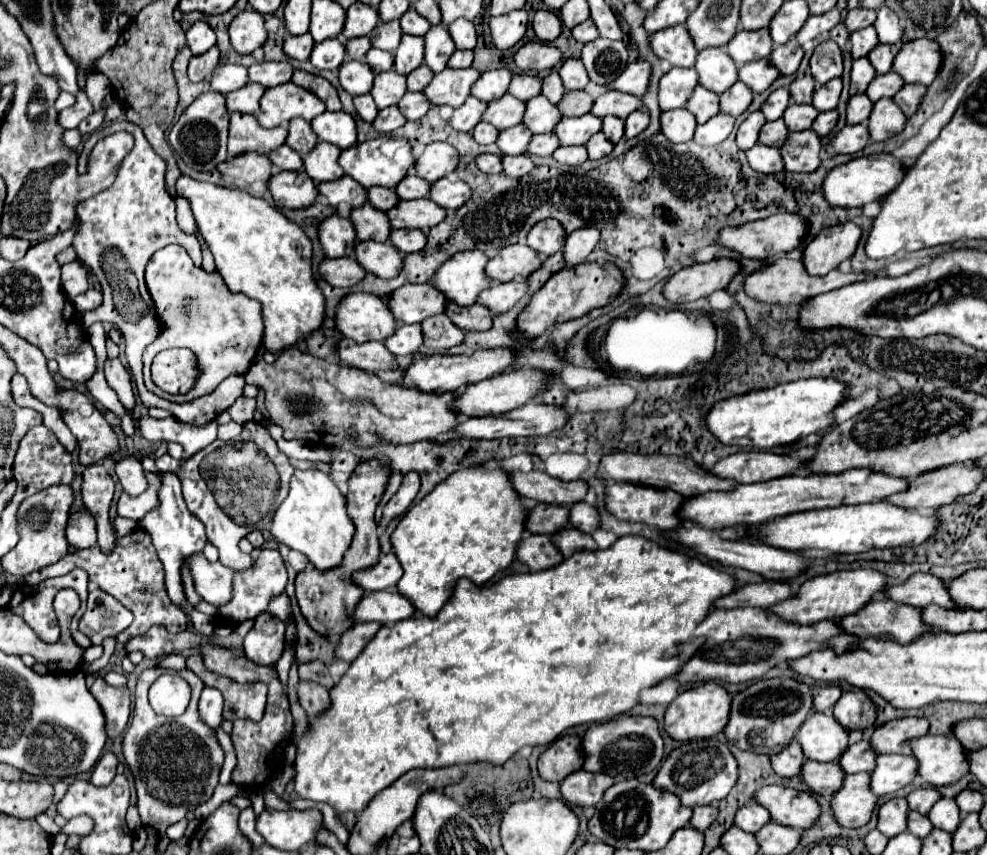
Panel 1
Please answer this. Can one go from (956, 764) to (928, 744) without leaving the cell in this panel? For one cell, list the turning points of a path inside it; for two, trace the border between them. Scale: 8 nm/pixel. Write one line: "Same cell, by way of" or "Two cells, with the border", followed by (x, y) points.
Same cell, by way of (933, 751)

